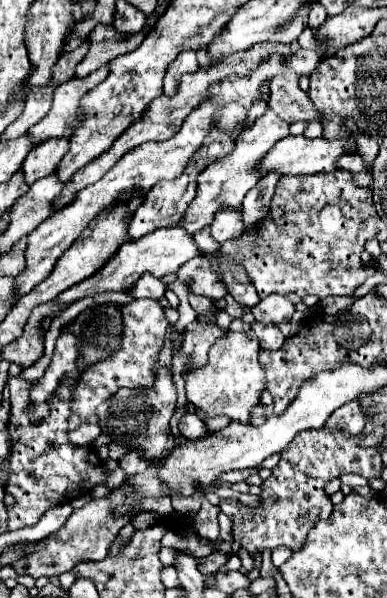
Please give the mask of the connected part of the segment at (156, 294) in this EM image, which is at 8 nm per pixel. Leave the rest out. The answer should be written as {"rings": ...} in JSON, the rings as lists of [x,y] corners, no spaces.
{"rings":[[[143,274],[131,288],[129,288],[131,298],[151,298],[151,300],[161,300],[165,294],[165,284],[155,278],[153,274]]]}

